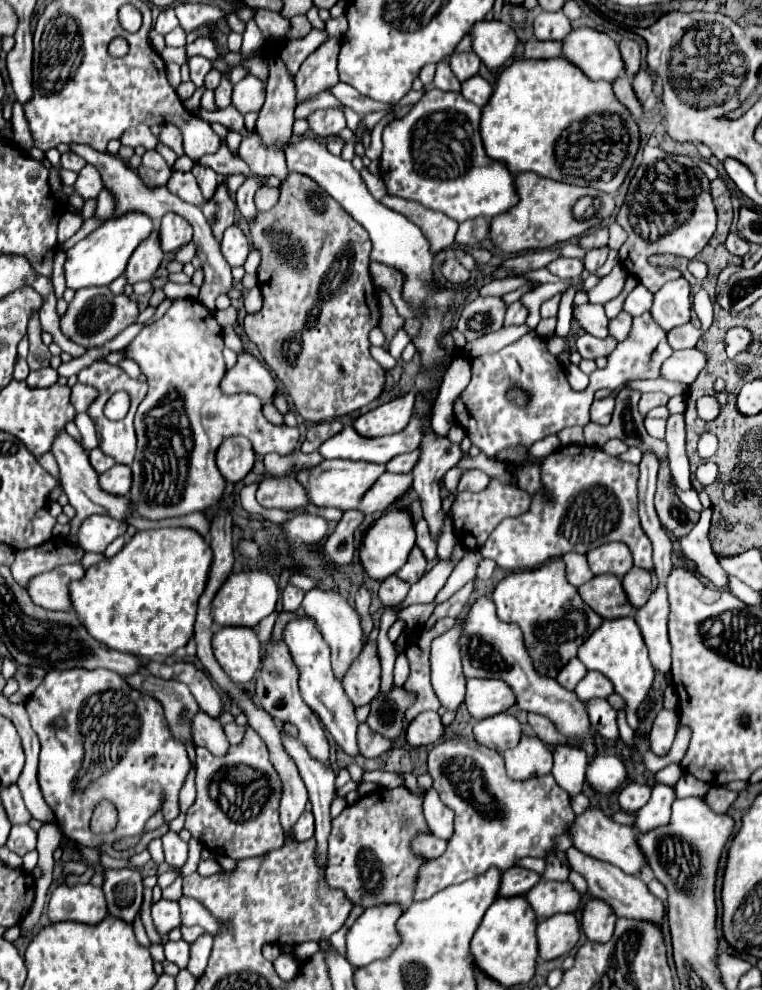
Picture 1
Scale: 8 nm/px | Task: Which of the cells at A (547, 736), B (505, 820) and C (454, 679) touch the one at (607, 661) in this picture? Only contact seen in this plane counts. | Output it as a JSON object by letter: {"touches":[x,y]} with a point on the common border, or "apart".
{"A":"apart","B":"apart","C":"apart"}

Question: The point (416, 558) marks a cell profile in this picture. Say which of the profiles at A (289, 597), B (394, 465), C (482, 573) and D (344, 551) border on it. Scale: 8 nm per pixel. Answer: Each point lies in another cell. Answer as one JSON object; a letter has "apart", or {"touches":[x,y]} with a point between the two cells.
{"A":"apart","B":"apart","C":"apart","D":"apart"}

